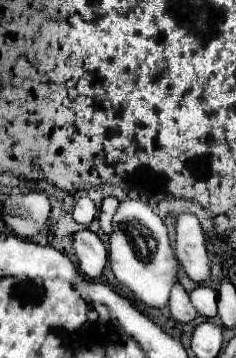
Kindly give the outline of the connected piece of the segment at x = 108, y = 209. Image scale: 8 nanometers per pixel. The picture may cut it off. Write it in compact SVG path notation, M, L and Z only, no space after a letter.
M105 198L103 204L101 204L101 210L99 210L99 224L101 224L101 230L105 234L111 234L113 232L113 224L111 224L111 218L113 214L117 212L117 206L119 206L119 200L117 198Z

